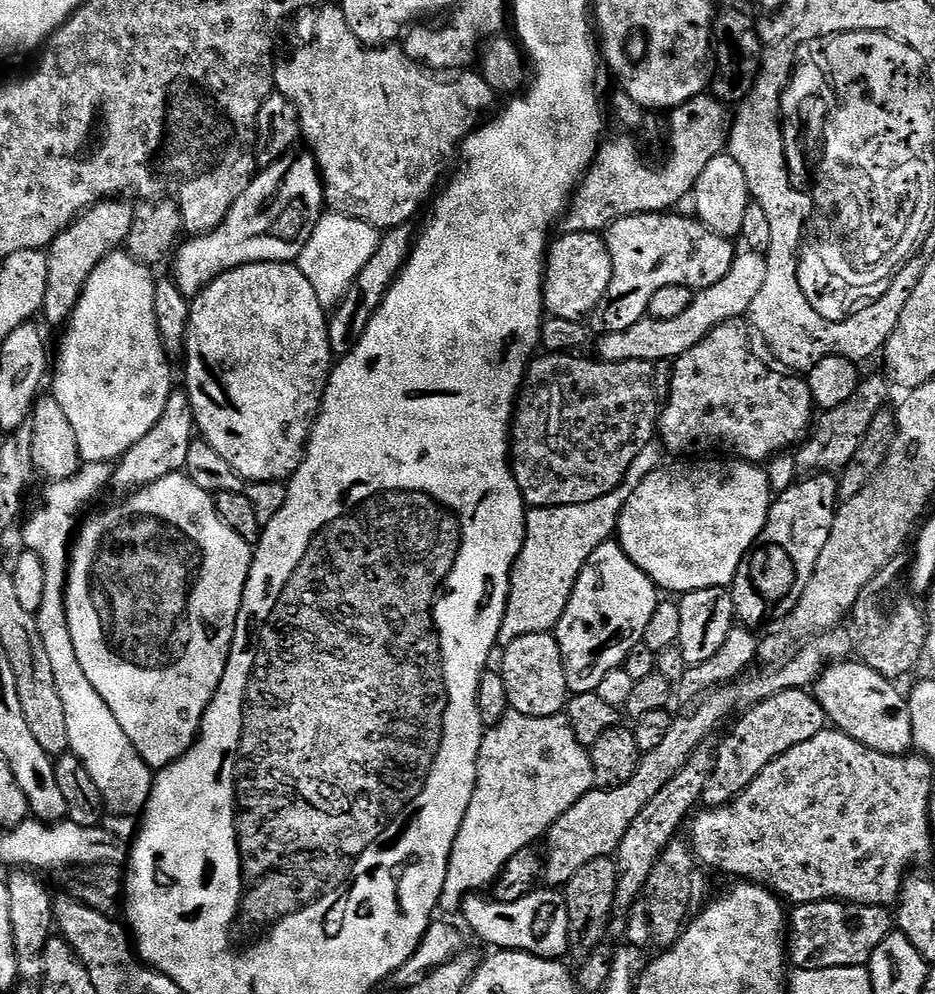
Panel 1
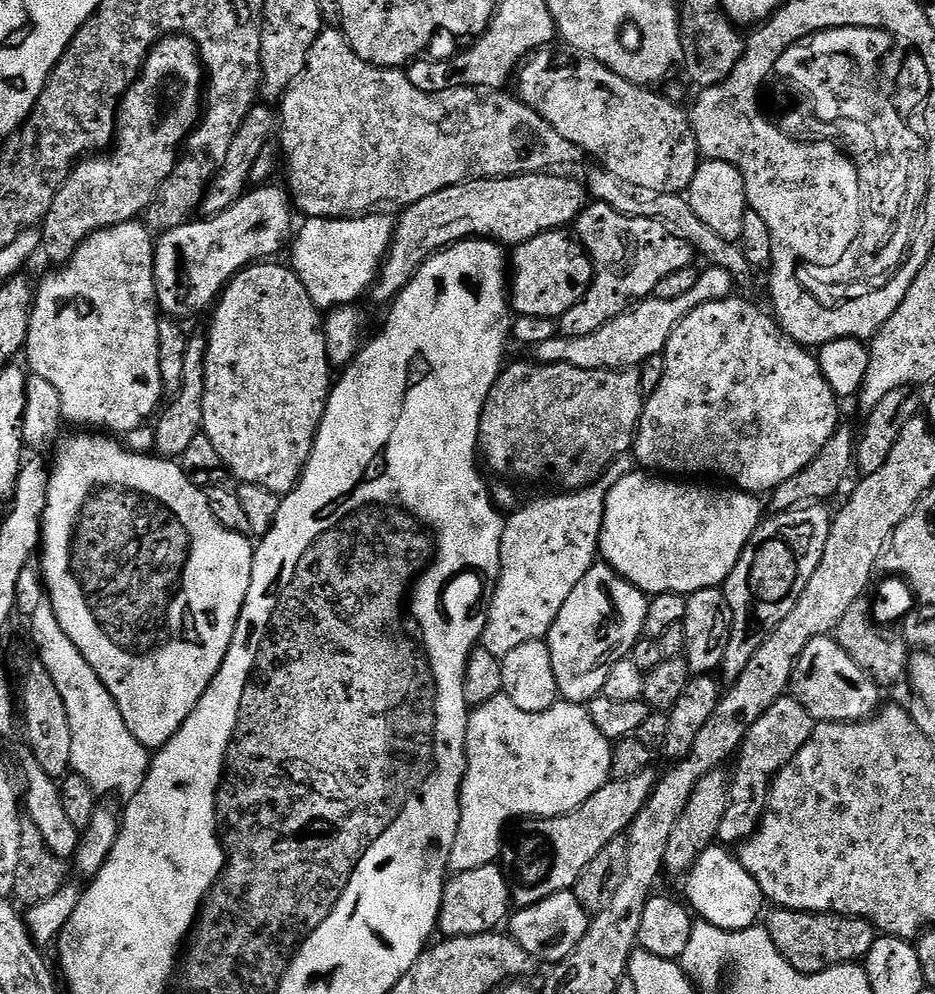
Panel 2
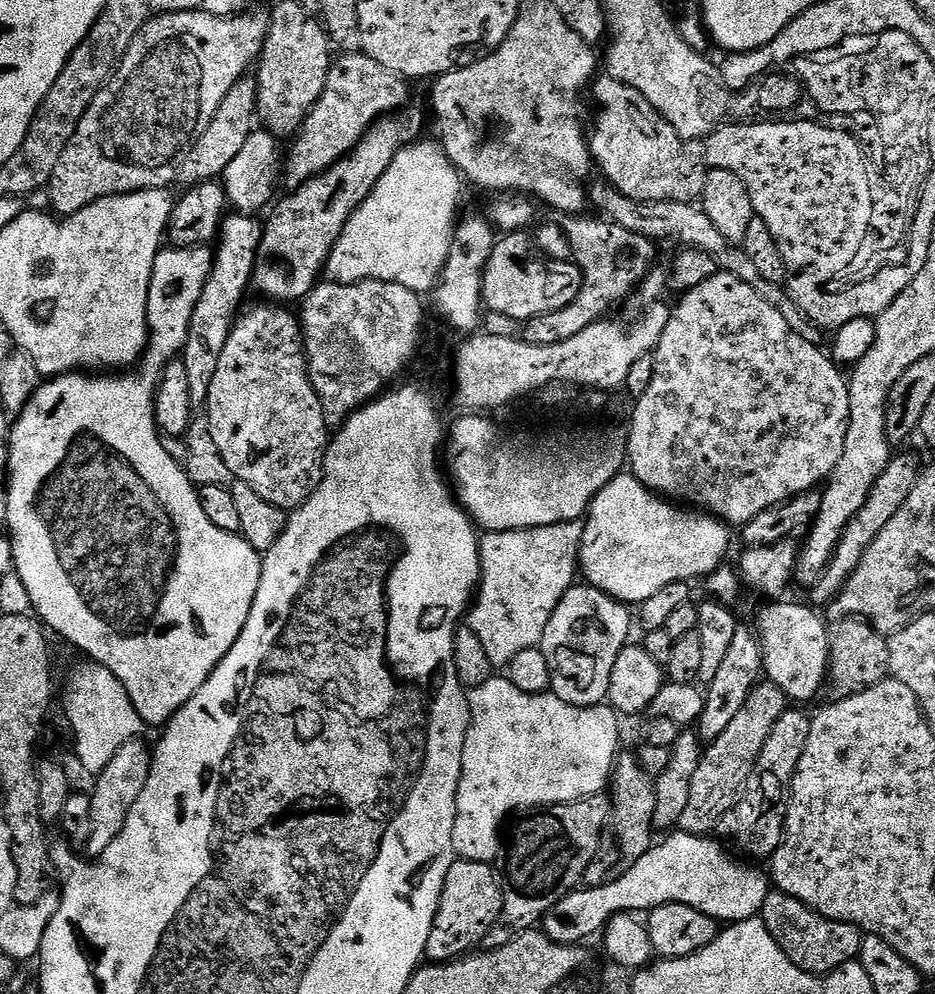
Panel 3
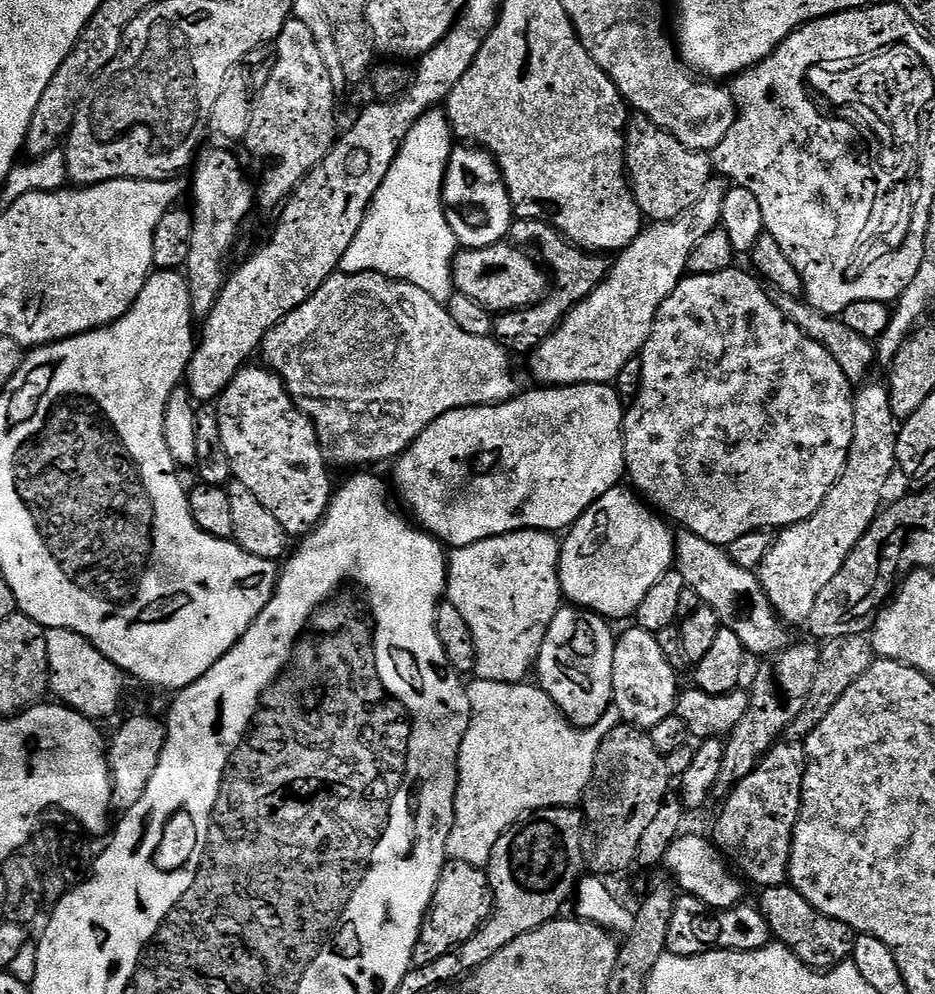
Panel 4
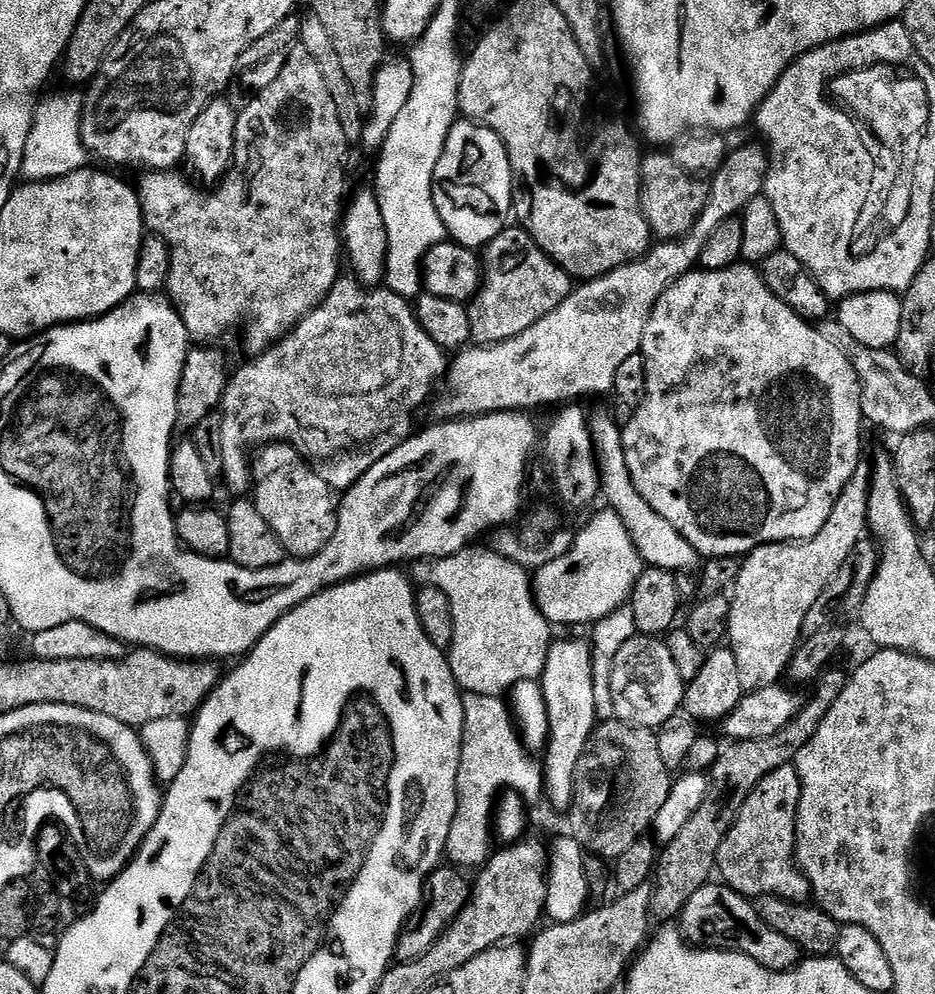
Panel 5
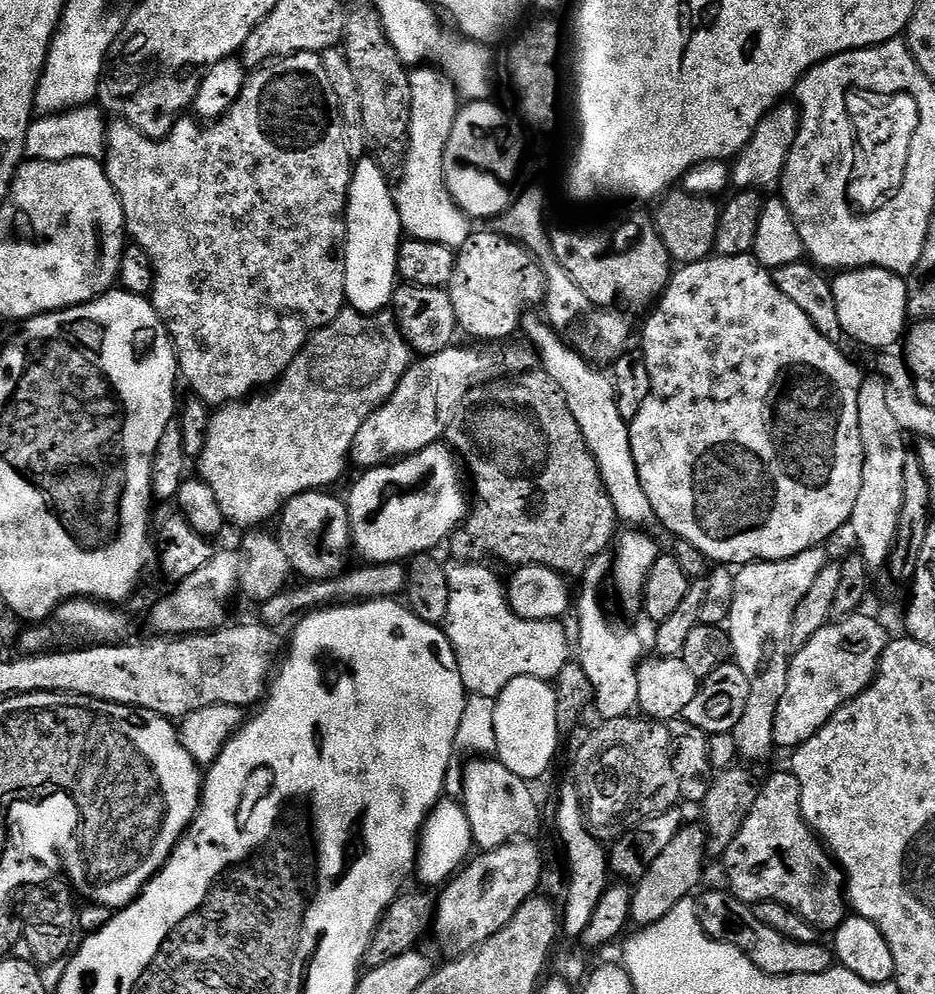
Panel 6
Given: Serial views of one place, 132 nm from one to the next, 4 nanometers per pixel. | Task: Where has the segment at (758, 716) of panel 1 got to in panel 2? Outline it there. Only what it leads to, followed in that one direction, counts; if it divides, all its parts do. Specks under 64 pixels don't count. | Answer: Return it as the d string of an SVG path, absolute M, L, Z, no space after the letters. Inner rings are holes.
M785 694L746 734L740 743L740 751L735 757L736 777L731 777L728 790L728 805L726 814L722 814L722 826L718 837L719 843L724 846L736 846L753 836L760 820L764 816L764 809L768 807L768 790L777 772L788 765L810 742L812 731L816 728L817 721L813 720L807 712L791 695Z

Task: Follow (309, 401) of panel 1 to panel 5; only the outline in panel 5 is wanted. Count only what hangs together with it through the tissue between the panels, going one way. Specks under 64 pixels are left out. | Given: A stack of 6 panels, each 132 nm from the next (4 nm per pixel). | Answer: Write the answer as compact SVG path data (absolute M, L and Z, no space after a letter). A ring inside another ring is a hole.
M283 442L265 444L259 449L260 457L254 460L254 503L258 514L269 524L270 530L280 540L285 553L292 558L303 558L318 554L330 538L334 538L338 515L338 496L309 461L301 456L297 448Z

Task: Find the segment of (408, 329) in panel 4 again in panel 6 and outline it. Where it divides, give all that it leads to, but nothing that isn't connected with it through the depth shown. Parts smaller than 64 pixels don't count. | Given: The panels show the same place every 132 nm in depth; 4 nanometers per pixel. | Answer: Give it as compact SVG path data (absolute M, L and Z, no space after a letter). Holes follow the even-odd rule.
M345 307L344 311L338 314L338 318L334 318L334 322L330 322L324 328L318 329L317 332L313 332L309 336L304 344L304 349L297 354L294 362L290 362L290 366L284 372L284 375L280 377L277 383L271 385L270 390L253 394L247 400L237 400L235 404L217 407L209 415L204 444L200 447L198 457L200 472L198 472L198 476L199 479L206 482L206 486L210 486L210 490L214 490L214 495L218 498L218 506L222 506L225 521L229 525L237 524L240 530L255 529L257 526L267 525L267 520L272 515L273 519L291 496L297 496L298 493L302 492L331 489L333 487L331 484L343 474L344 467L349 467L352 442L358 434L358 430L362 428L362 422L366 422L366 418L370 418L370 414L374 414L388 401L390 394L394 394L398 382L402 382L406 370L412 367L413 363L414 353L409 348L408 343L405 342L400 327L396 325L396 318L391 311L385 310L365 314L356 312L353 308Z

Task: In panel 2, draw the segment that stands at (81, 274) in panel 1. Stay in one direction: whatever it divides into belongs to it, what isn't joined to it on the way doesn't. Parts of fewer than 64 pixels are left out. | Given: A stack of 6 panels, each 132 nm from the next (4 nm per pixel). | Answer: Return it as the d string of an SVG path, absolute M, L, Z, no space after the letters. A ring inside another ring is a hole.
M165 36L149 50L144 67L120 98L116 113L114 147L107 154L92 154L81 159L68 173L50 210L44 216L44 252L53 260L53 265L67 264L68 259L76 253L78 246L91 232L127 220L136 220L148 211L148 204L158 186L172 173L178 162L176 151L179 150L180 143L183 140L185 143L191 137L202 115L202 89L205 84L206 73L200 62L200 50L190 37Z

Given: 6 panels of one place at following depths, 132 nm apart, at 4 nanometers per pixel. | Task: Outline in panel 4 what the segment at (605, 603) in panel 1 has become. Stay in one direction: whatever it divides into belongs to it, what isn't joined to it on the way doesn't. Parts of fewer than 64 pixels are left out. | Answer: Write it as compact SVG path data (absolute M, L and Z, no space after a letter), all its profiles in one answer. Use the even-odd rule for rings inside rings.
M561 606L554 614L534 665L538 686L560 707L568 723L593 728L612 704L612 667L617 637L605 617L575 606Z

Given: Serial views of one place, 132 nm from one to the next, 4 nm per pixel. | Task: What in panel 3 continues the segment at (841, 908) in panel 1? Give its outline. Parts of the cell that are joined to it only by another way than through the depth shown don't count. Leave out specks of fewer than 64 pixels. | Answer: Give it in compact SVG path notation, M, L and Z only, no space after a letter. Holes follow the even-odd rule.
M769 891L766 902L760 908L759 919L764 921L766 930L770 930L774 942L778 942L786 958L810 976L826 977L859 957L862 941L860 929L852 924L843 924L841 920L827 920L814 909L807 908L802 901L782 891Z

